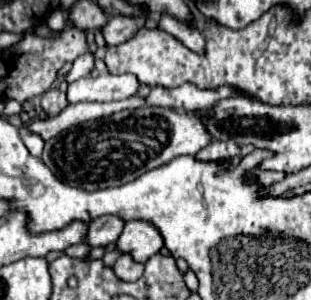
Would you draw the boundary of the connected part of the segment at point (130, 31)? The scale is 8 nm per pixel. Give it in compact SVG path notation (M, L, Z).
M112 16L110 22L102 28L102 34L108 46L116 46L130 40L142 26L144 26L144 16L132 16L132 18Z

